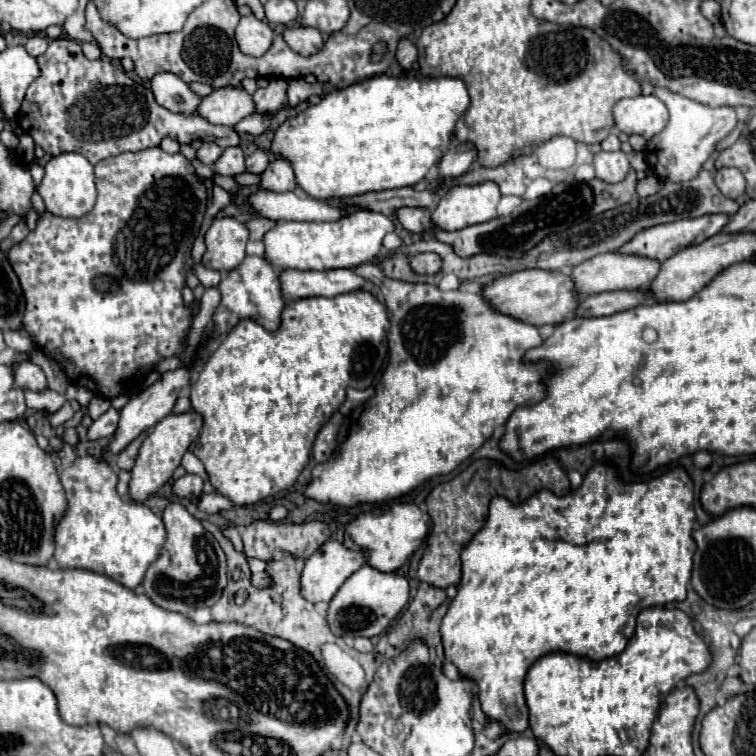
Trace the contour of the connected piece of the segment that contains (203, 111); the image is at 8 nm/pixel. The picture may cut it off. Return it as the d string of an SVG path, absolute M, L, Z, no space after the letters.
M242 87L214 89L200 99L196 115L214 125L236 125L244 117L254 113L254 101Z

